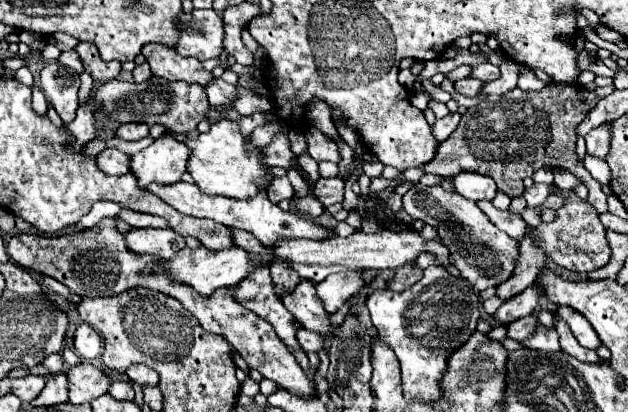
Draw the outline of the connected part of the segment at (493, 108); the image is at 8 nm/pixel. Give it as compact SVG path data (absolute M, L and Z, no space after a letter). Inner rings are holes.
M549 83L545 85L541 91L521 91L521 89L513 89L509 93L497 95L493 99L493 95L487 97L487 101L479 103L477 107L471 107L463 117L459 127L439 145L433 161L429 161L423 169L425 173L435 173L441 177L455 177L461 171L475 171L481 175L489 175L495 179L497 189L503 191L507 197L521 197L523 195L523 179L531 177L535 171L539 169L567 169L571 171L575 177L579 177L585 187L589 189L589 203L599 211L605 213L607 211L607 195L601 191L601 185L589 175L589 171L583 167L583 163L579 163L577 153L575 153L575 127L585 119L585 115L589 113L589 109L593 109L597 105L599 97L593 95L591 91L587 91L581 85L569 85L569 83Z

